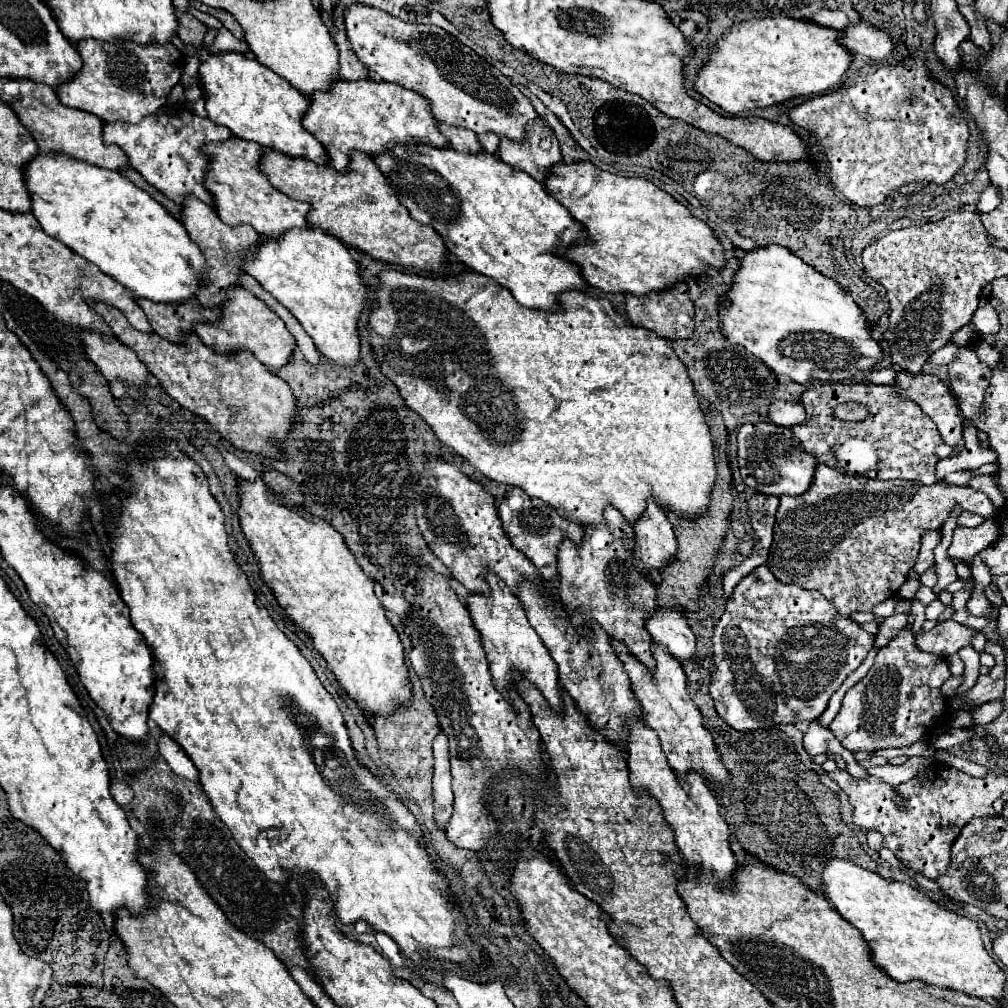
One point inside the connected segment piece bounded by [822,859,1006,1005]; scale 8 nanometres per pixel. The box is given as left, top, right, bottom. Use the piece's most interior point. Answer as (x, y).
(913, 938)

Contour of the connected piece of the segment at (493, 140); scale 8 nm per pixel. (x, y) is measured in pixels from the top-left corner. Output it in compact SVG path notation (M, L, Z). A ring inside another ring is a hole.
M486 133L484 137L478 137L480 139L480 145L490 153L490 155L496 155L498 153L498 143L500 143L500 137L496 137L494 133Z

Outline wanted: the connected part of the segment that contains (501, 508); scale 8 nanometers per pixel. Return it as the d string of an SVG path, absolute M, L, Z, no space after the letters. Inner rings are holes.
M512 489L508 493L508 497L504 497L498 505L498 513L502 519L502 529L508 535L508 539L512 541L512 545L524 553L540 571L544 581L554 581L556 577L556 555L558 555L558 547L564 539L570 539L572 543L580 545L582 543L582 527L560 517L556 513L554 507L546 505L542 499L530 497L526 495L522 489Z

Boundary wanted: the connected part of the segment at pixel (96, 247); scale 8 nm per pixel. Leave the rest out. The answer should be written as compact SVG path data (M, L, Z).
M38 153L38 157L34 157L32 163L24 167L24 177L32 199L32 213L40 227L90 263L98 265L106 275L122 283L136 297L164 305L180 305L192 301L204 287L208 263L200 247L188 237L188 231L178 219L174 219L146 191L130 183L122 173L102 169L60 153Z

